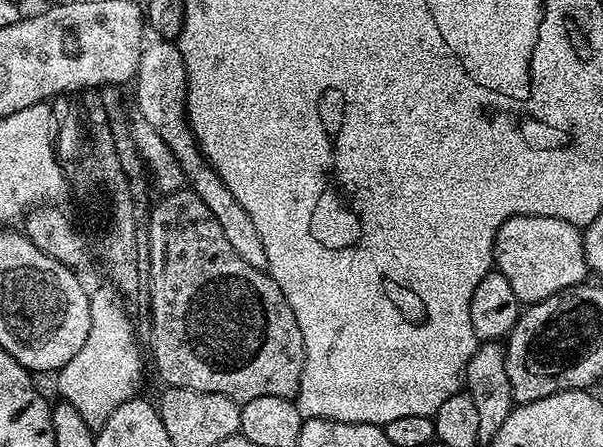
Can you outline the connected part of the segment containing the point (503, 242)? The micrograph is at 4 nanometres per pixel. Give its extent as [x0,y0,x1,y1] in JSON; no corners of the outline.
[494,217,587,304]

